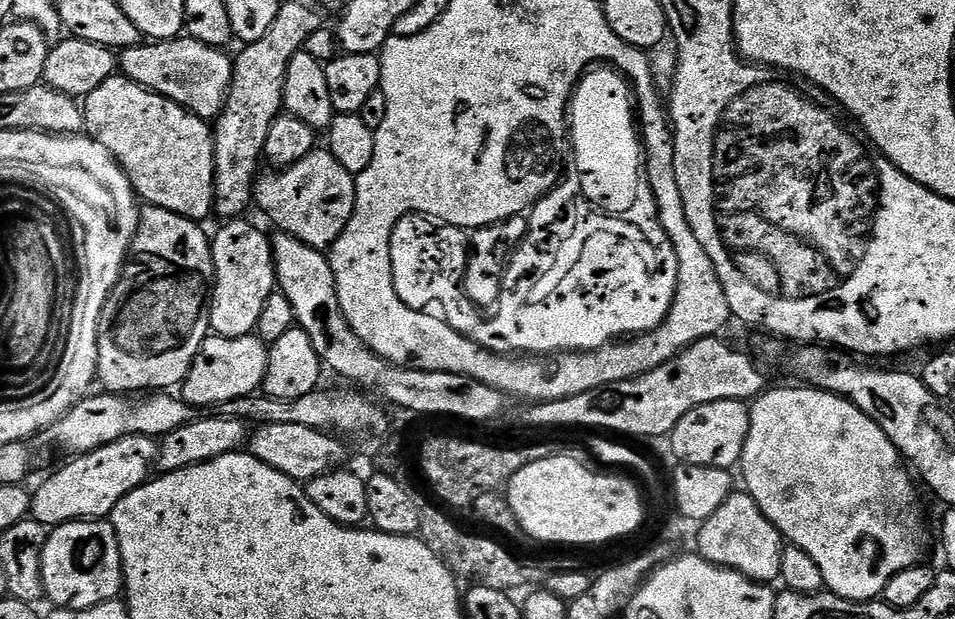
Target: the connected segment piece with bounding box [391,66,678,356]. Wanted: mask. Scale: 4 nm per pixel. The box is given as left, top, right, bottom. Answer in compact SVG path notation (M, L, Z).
M600 66L595 70L589 71L587 74L581 76L580 83L576 85L572 99L570 101L570 167L567 169L566 175L561 179L560 183L556 185L552 191L544 195L536 205L533 205L530 210L530 219L528 221L528 232L525 238L517 245L515 251L512 253L507 267L504 269L503 281L500 286L499 300L494 305L494 311L496 313L490 316L482 316L479 314L481 311L479 307L470 301L464 290L464 276L467 269L467 260L469 253L469 235L460 228L456 228L452 225L443 225L439 222L435 222L431 217L423 216L420 213L412 213L410 215L404 215L398 220L394 226L394 230L391 232L391 266L392 266L392 284L395 286L395 293L398 294L402 302L406 303L412 309L418 309L425 311L427 308L433 307L434 302L442 304L444 306L444 312L442 311L442 318L447 324L454 329L455 332L460 332L467 337L468 340L472 340L475 344L485 348L487 352L498 352L501 354L527 354L528 356L551 356L557 352L596 352L599 348L604 348L607 344L613 343L614 338L636 338L646 332L652 332L663 320L666 318L666 314L670 310L670 306L674 302L674 294L676 293L676 287L678 286L678 254L674 254L674 246L670 242L670 238L666 234L666 230L660 224L660 215L658 214L658 206L656 205L656 199L654 194L650 190L645 173L642 171L642 140L638 135L638 124L634 119L634 96L630 91L629 81L625 80L615 68L611 66Z

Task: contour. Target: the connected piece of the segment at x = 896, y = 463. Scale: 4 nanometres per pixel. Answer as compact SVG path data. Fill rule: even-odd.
M796 386L800 388L772 388L756 397L750 404L750 434L746 438L744 453L738 465L739 471L744 471L744 484L748 495L758 502L762 514L779 530L788 544L798 546L814 558L818 570L822 570L824 587L843 600L857 602L872 602L883 593L886 582L894 578L894 574L902 574L902 570L912 568L921 563L928 552L928 528L920 517L920 508L916 505L916 488L912 485L913 477L906 467L898 449L886 438L882 426L874 422L858 406L850 403L845 396L835 396L833 392L823 392L820 388L811 386Z

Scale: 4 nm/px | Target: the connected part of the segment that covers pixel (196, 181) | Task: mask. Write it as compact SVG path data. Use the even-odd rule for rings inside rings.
M127 76L106 78L98 90L83 97L84 126L87 135L106 146L129 176L133 190L145 205L170 210L187 220L204 222L214 212L216 203L216 167L214 166L213 129L209 121L200 120L181 104L138 86Z

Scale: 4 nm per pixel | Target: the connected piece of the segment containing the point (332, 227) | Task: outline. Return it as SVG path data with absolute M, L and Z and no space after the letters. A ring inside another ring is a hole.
M315 150L302 158L297 164L283 170L269 170L257 179L254 193L255 207L260 207L272 219L273 229L290 234L311 248L331 249L332 244L346 230L346 222L354 214L356 205L356 181L327 150Z

